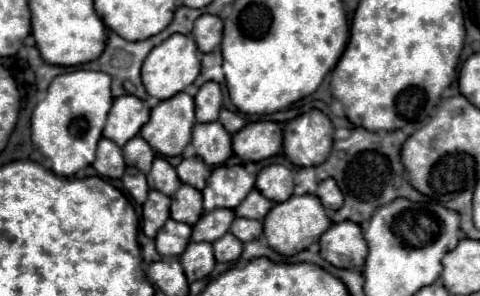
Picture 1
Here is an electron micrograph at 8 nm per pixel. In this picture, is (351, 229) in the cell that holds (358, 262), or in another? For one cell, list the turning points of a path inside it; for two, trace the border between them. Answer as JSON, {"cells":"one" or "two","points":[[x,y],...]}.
{"cells":"one","points":[[353,246]]}

